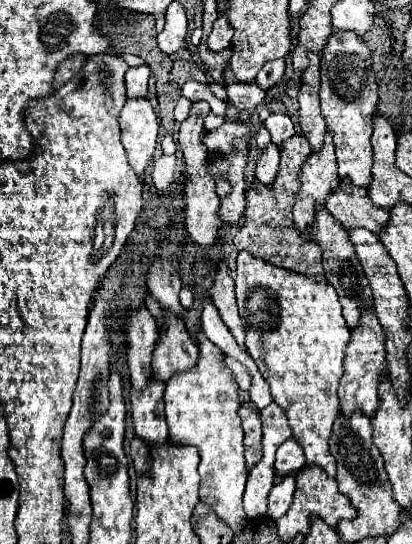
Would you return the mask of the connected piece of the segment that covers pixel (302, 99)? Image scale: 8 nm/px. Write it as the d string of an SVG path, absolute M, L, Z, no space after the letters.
M309 55L309 67L303 73L303 83L299 89L299 125L303 137L311 143L313 153L321 149L327 127L319 113L319 55Z

